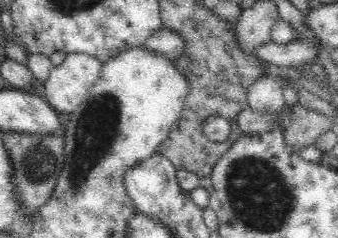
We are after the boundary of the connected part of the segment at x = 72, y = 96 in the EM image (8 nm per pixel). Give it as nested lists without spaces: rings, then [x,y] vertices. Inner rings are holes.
[[[69,53],[44,84],[45,99],[60,115],[73,113],[101,73],[101,62],[84,53]]]

